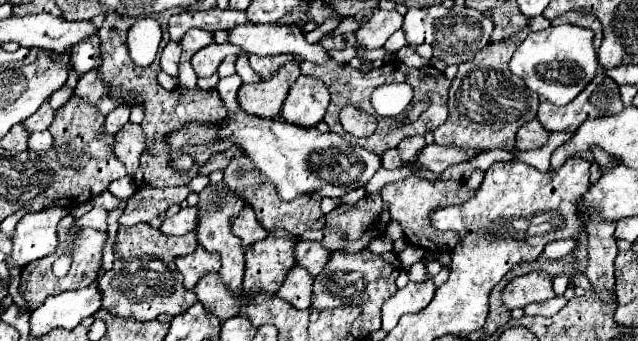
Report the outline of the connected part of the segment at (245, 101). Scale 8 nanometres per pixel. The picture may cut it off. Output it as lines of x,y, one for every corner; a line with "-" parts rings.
293,59
287,65
283,65
283,69
275,73
275,77
267,81
243,83
237,93
239,105
251,115
277,117
283,101
287,99
291,83
295,83
299,75
301,75
301,63

